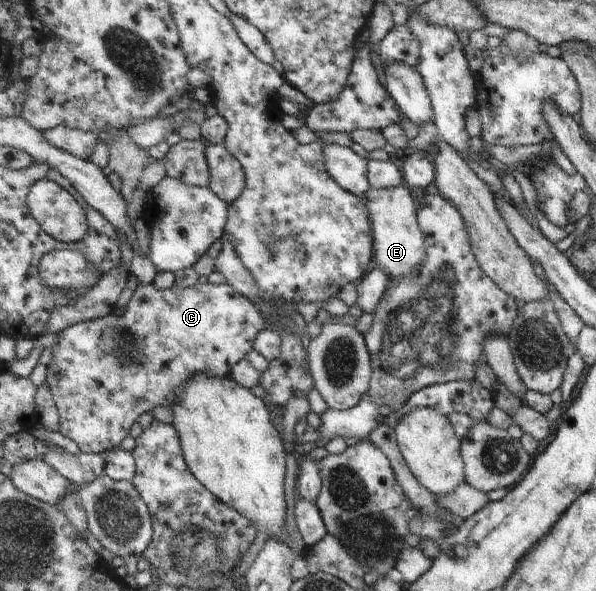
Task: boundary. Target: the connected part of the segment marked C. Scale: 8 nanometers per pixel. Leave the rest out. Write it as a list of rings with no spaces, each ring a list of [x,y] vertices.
[[[138,284],[128,305],[124,307],[122,316],[109,315],[92,321],[85,321],[61,331],[58,334],[58,343],[52,347],[52,362],[46,365],[46,381],[53,393],[55,403],[60,414],[59,432],[64,437],[74,440],[85,454],[102,454],[120,447],[120,443],[130,435],[130,425],[138,421],[140,415],[146,413],[146,399],[152,401],[154,405],[169,406],[175,402],[175,397],[182,394],[182,389],[191,382],[198,374],[208,374],[217,378],[225,378],[230,375],[232,368],[240,363],[244,357],[248,357],[250,349],[253,349],[254,341],[259,337],[259,333],[268,327],[267,319],[261,314],[255,303],[236,291],[232,284],[198,284],[186,289],[174,286],[165,290],[156,289],[152,284]]]

